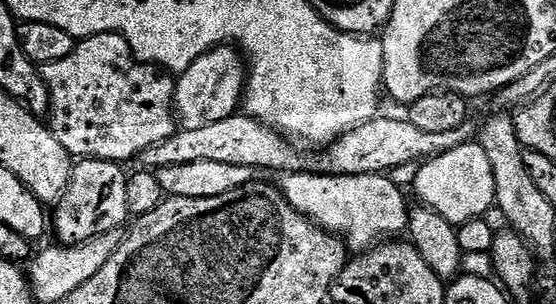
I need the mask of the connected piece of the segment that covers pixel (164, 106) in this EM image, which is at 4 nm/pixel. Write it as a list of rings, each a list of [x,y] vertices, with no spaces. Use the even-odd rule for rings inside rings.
[[[97,34],[83,38],[72,52],[68,52],[68,56],[64,56],[64,60],[43,66],[41,71],[50,93],[50,131],[75,159],[99,158],[105,162],[126,164],[129,158],[130,161],[137,159],[144,148],[152,148],[152,144],[160,144],[160,140],[168,140],[168,136],[176,133],[175,79],[153,62],[137,61],[122,34]]]

